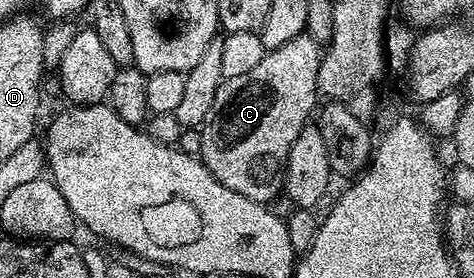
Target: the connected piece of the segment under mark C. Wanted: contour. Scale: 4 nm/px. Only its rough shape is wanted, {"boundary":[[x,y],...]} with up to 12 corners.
{"boundary":[[304,34],[223,81],[197,132],[209,174],[267,204],[317,108]]}

